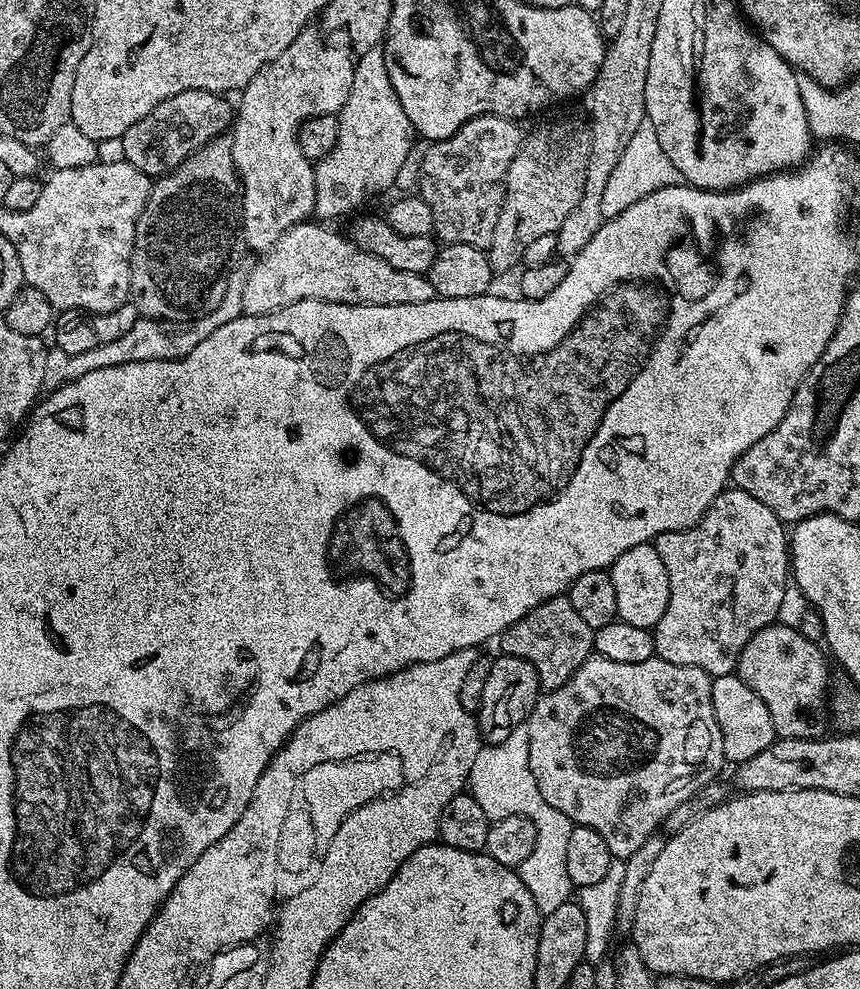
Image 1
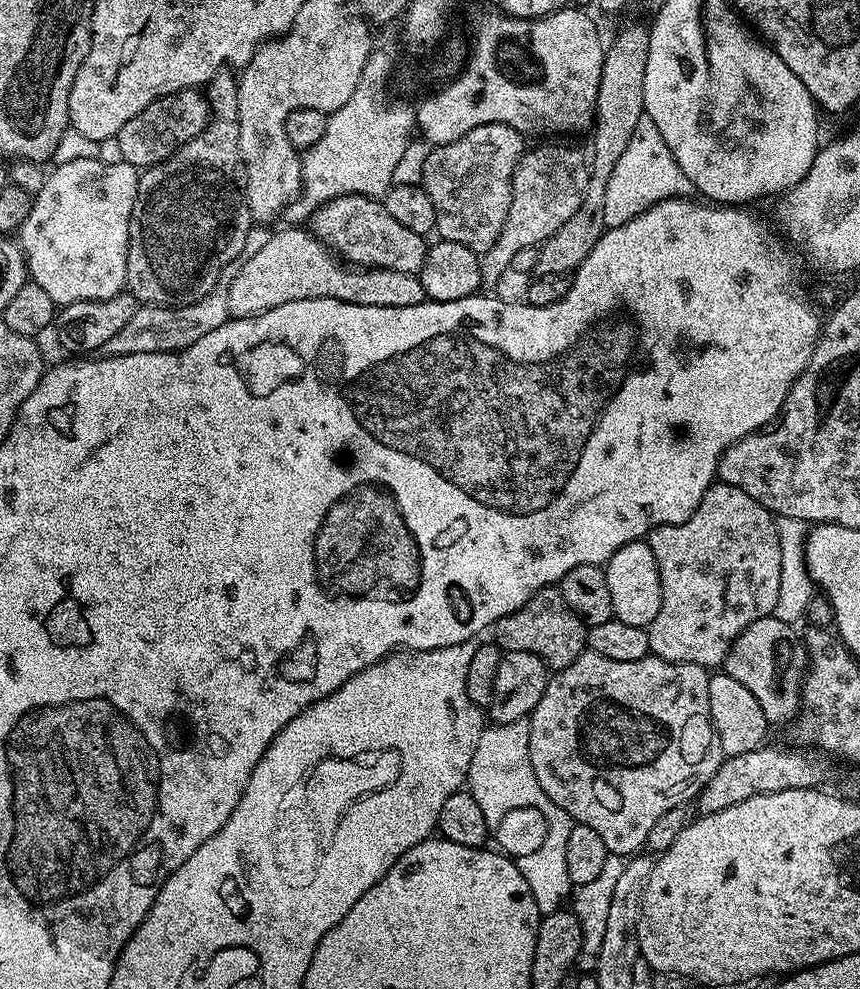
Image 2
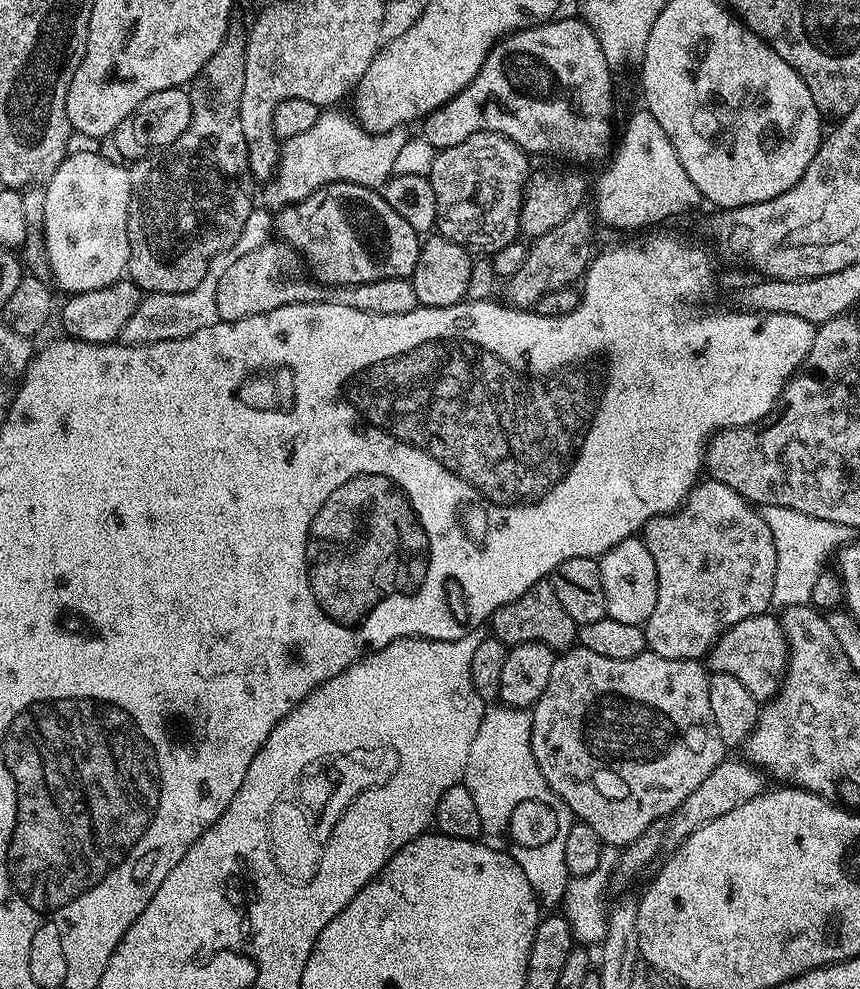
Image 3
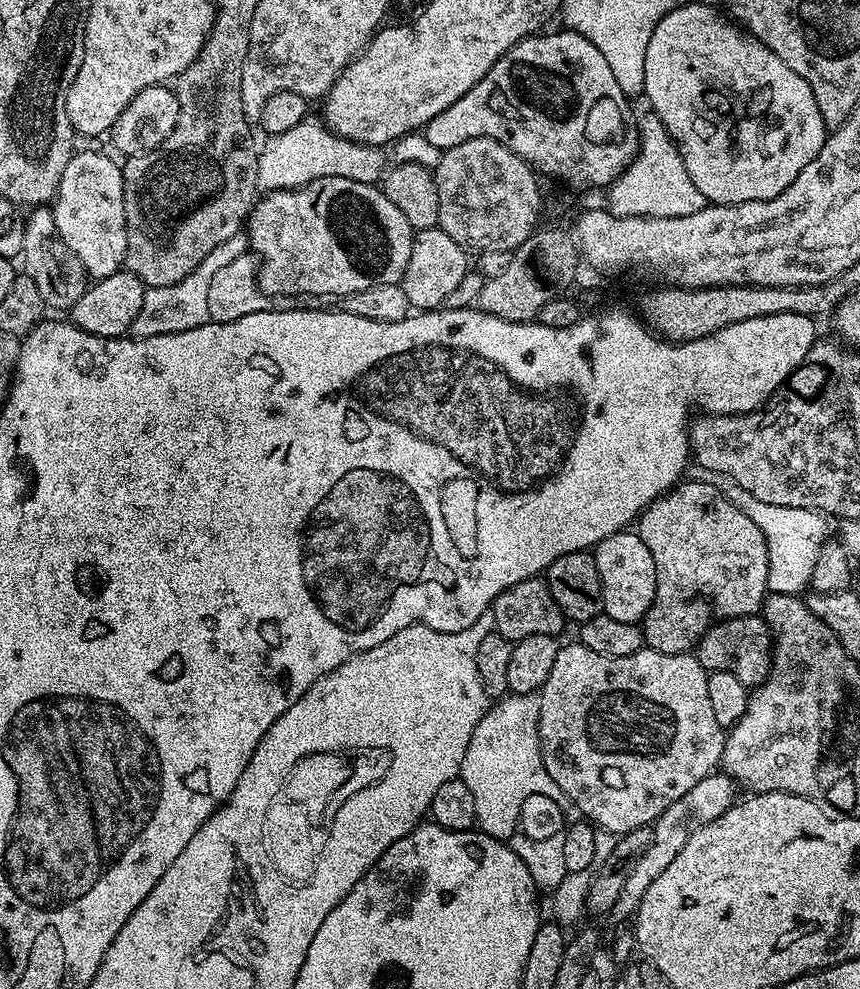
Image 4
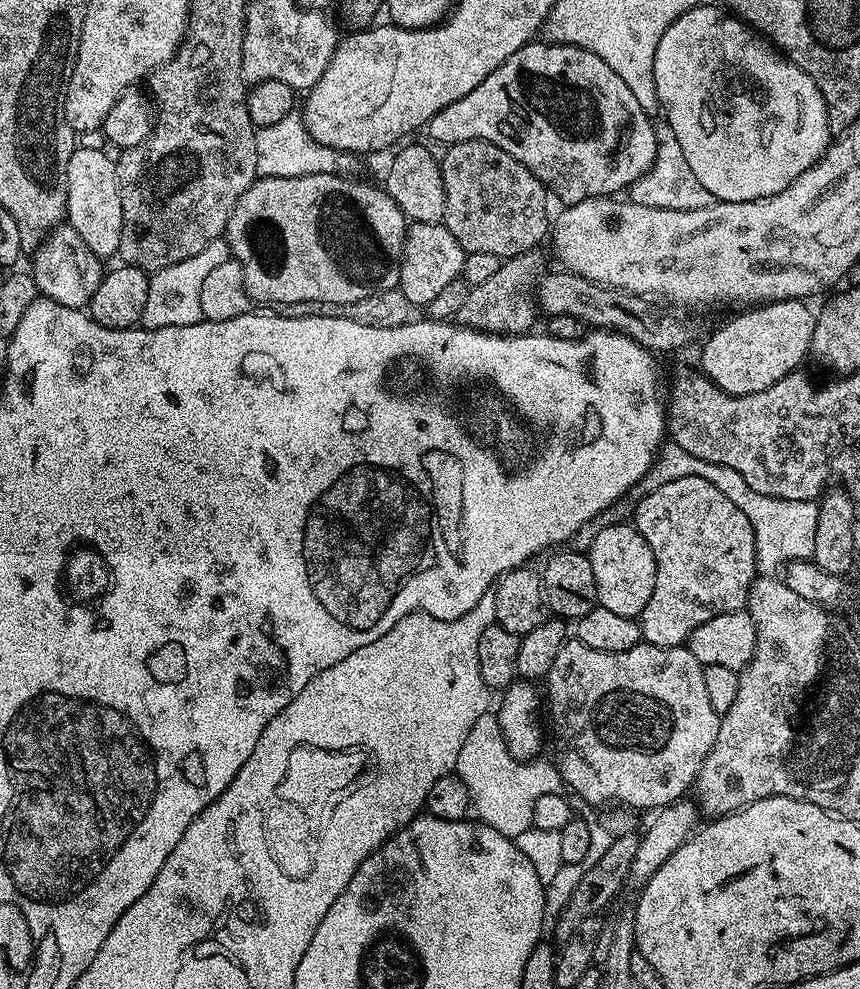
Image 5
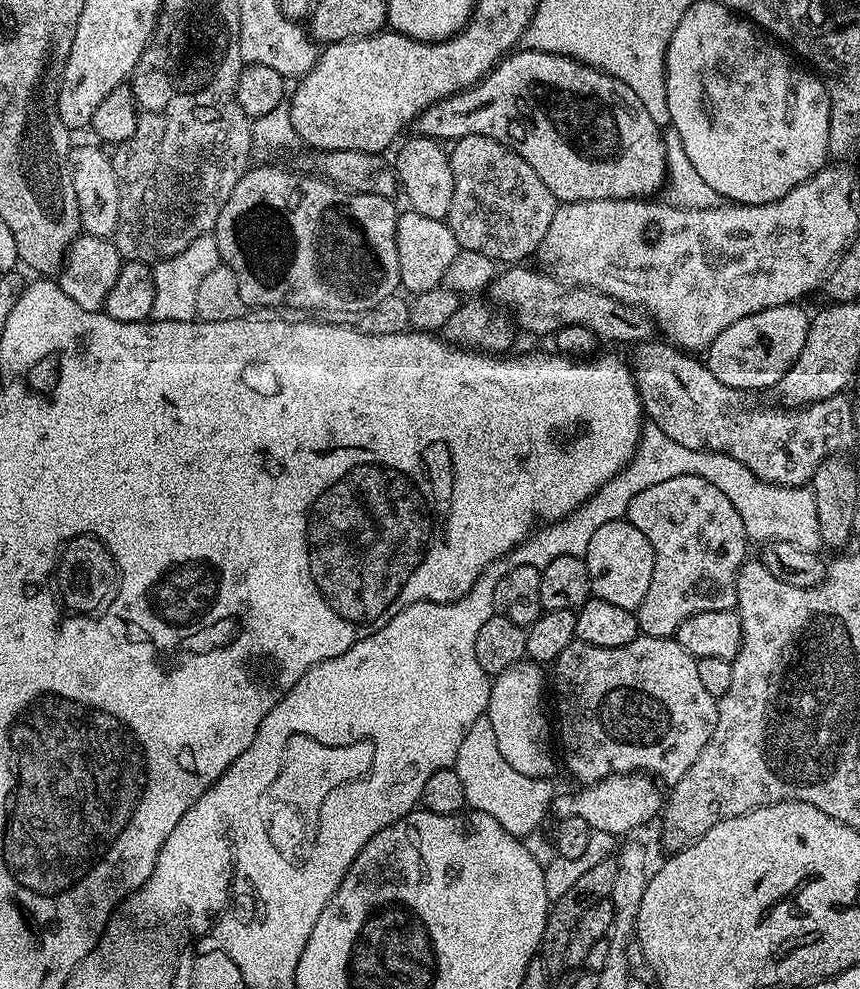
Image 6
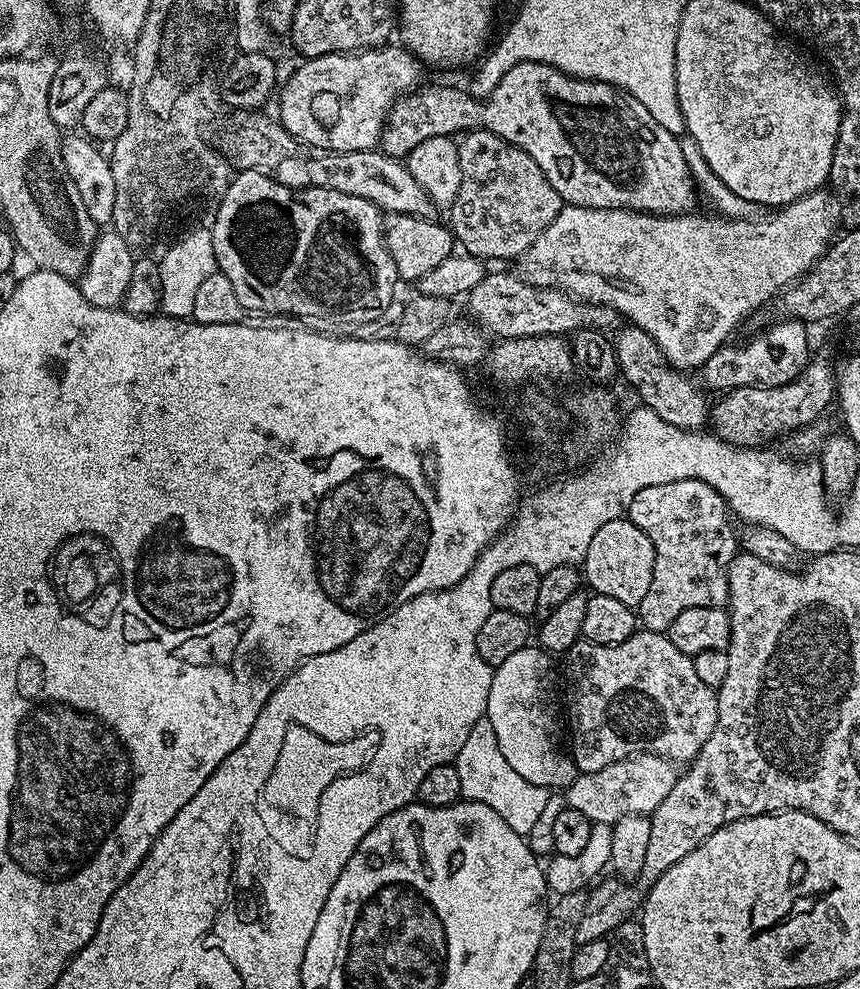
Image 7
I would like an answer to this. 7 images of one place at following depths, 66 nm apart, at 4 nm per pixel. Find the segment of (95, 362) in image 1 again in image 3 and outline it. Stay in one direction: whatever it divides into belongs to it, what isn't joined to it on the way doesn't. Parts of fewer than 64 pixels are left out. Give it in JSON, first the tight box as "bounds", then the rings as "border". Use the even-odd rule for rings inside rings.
{"bounds":[119,270,220,344],"border":[[[210,270],[206,278],[194,290],[179,292],[178,294],[162,294],[154,292],[145,295],[140,301],[138,310],[134,310],[130,322],[122,326],[122,334],[119,338],[121,344],[153,344],[154,342],[166,342],[186,338],[190,334],[198,334],[206,326],[214,326],[220,320],[218,314],[218,276]]]}

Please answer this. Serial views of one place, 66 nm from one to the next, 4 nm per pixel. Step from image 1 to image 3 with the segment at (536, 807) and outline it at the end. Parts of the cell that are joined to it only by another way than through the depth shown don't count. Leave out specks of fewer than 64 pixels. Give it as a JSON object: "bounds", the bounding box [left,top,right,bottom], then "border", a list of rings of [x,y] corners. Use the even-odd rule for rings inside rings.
{"bounds":[464,706,574,905],"border":[[[492,706],[485,711],[484,721],[474,734],[474,743],[470,745],[470,758],[466,758],[464,785],[472,784],[470,792],[476,792],[476,784],[480,784],[480,812],[484,812],[484,780],[520,780],[520,796],[531,796],[533,800],[546,802],[556,815],[557,832],[545,845],[528,847],[513,845],[510,854],[526,874],[541,905],[559,905],[563,899],[571,876],[566,870],[565,834],[574,823],[572,812],[554,794],[548,795],[550,786],[546,778],[538,770],[538,762],[532,753],[532,713],[527,708],[510,708]]]}

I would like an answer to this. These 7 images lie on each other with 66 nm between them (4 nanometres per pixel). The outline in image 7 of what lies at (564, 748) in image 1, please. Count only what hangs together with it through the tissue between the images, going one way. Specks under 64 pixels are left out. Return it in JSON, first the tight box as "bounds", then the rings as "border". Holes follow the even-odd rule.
{"bounds":[562,630,718,773],"border":[[[637,630],[626,642],[618,642],[618,646],[602,646],[592,644],[589,640],[581,639],[574,646],[570,646],[568,652],[563,653],[564,660],[564,680],[562,676],[562,704],[568,707],[568,728],[572,731],[572,748],[570,755],[572,761],[576,763],[577,773],[593,772],[602,770],[602,766],[610,766],[610,762],[618,762],[627,756],[636,756],[639,752],[647,752],[650,755],[664,756],[673,762],[691,762],[699,756],[702,746],[710,738],[714,731],[715,722],[718,721],[718,706],[716,705],[717,693],[694,671],[692,657],[682,654],[674,642],[670,642],[668,635],[662,632],[650,632],[647,630]]]}

